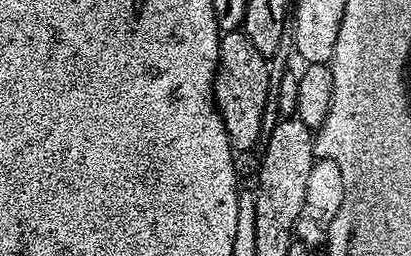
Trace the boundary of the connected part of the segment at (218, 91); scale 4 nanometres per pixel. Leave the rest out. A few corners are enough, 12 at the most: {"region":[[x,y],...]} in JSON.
{"region":[[246,33],[220,36],[215,103],[236,150],[255,149],[273,93]]}

